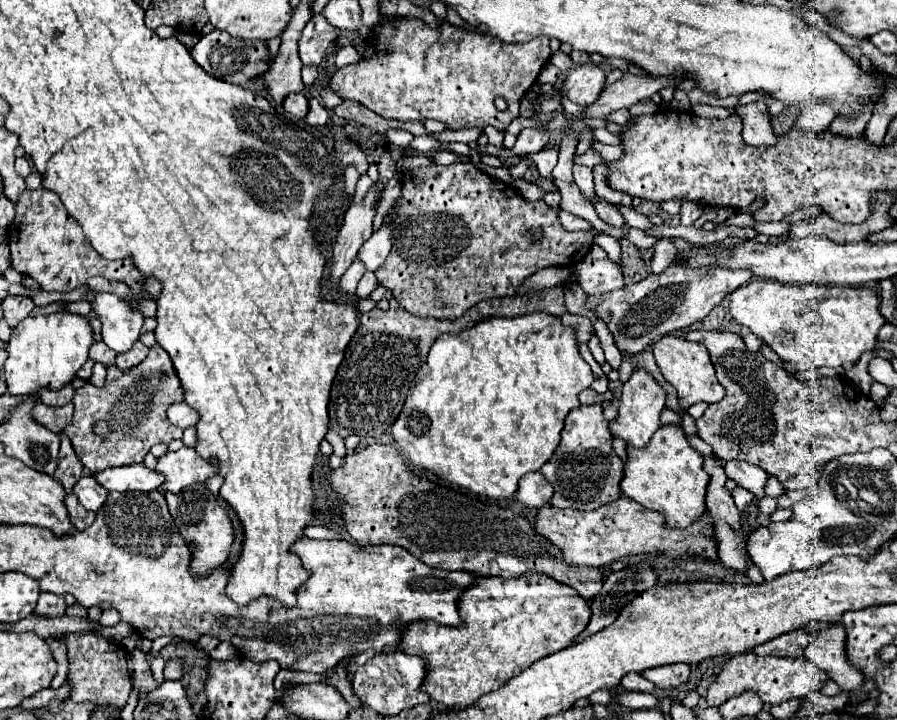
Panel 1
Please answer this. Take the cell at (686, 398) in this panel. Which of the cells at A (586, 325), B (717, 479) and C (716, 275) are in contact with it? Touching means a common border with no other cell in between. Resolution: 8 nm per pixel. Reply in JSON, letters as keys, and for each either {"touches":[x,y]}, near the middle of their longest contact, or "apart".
{"A":"apart","B":"apart","C":{"touches":[659,338]}}

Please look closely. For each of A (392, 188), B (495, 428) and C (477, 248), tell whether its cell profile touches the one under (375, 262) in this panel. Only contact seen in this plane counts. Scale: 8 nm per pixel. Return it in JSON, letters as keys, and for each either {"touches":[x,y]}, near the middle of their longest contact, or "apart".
{"A":{"touches":[380,227]},"B":"apart","C":{"touches":[390,249]}}

